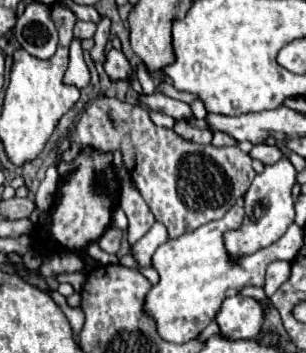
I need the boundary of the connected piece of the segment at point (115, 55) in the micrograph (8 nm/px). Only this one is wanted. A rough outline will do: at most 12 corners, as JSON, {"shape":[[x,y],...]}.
{"shape":[[110,49],[104,63],[112,81],[128,79],[132,65],[122,51]]}

